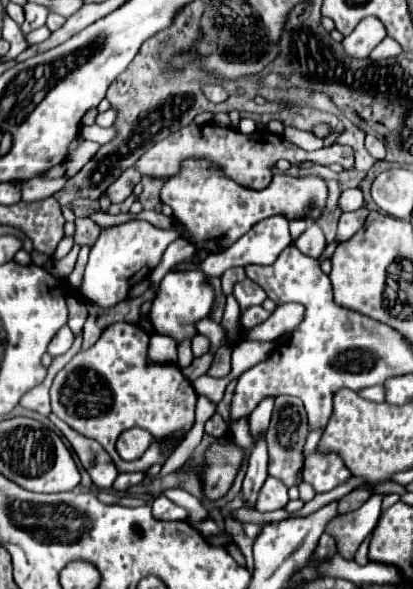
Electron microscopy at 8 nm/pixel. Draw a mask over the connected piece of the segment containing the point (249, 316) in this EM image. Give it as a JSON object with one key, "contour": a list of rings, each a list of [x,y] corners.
{"contour":[[[257,305],[257,307],[249,307],[249,309],[241,315],[241,323],[243,323],[245,329],[253,329],[255,325],[263,323],[269,315],[271,315],[271,313],[265,311],[261,305]]]}

